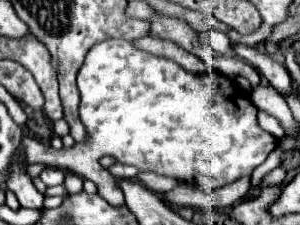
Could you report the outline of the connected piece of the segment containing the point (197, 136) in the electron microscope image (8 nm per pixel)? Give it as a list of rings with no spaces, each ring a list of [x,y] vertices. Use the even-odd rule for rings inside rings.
[[[105,40],[93,46],[87,52],[83,68],[79,70],[77,86],[81,92],[79,118],[87,130],[87,140],[75,144],[73,148],[61,148],[53,152],[51,146],[43,146],[39,140],[25,136],[21,148],[25,150],[29,164],[43,162],[47,166],[71,170],[81,178],[95,182],[99,194],[115,206],[123,204],[123,194],[119,194],[115,178],[105,168],[99,168],[99,158],[103,156],[111,156],[119,164],[135,166],[139,172],[155,172],[187,184],[197,184],[199,190],[211,194],[241,176],[251,176],[251,172],[263,164],[263,160],[267,160],[271,150],[279,144],[275,136],[259,126],[257,106],[251,102],[247,92],[243,94],[243,88],[233,78],[215,72],[213,82],[213,76],[209,74],[191,74],[173,60],[157,58],[137,50],[127,40]],[[159,150],[167,150],[167,158],[159,158]]]

